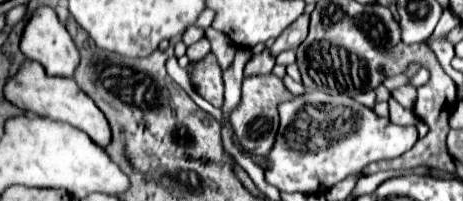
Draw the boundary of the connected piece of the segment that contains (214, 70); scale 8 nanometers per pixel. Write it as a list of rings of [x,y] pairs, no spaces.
[[[209,52],[209,56],[205,56],[203,60],[193,64],[193,72],[191,72],[191,84],[195,88],[195,92],[205,98],[209,104],[213,104],[215,108],[223,106],[223,74],[221,68],[215,60],[215,56]]]

